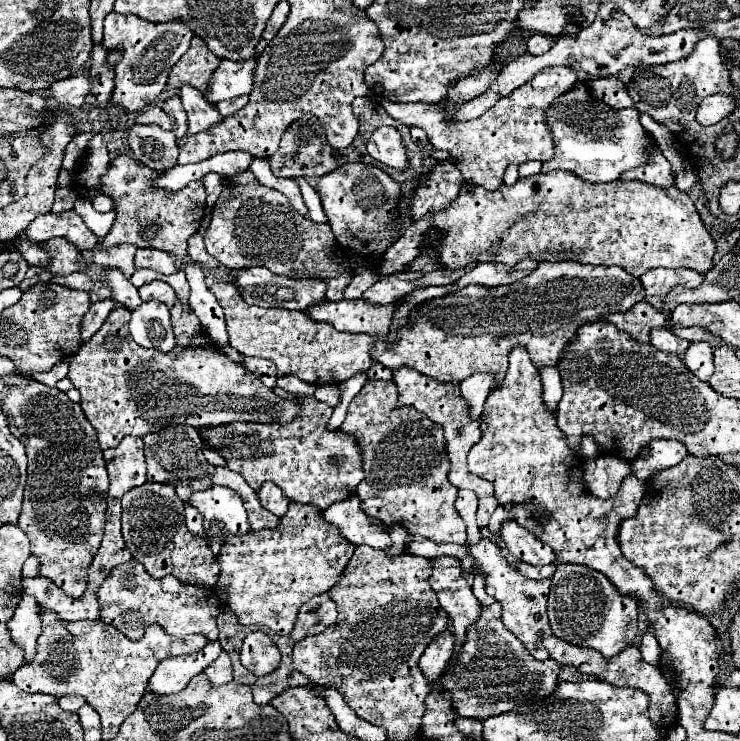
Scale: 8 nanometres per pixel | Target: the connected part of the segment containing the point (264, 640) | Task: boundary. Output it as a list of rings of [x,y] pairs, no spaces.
[[[250,633],[244,639],[240,650],[241,664],[256,676],[272,673],[280,664],[281,654],[278,647],[266,633]]]

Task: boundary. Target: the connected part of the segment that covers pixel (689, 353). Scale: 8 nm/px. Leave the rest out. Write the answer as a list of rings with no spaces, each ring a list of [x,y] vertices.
[[[690,343],[684,353],[684,363],[700,381],[708,381],[714,375],[712,347],[708,343]]]

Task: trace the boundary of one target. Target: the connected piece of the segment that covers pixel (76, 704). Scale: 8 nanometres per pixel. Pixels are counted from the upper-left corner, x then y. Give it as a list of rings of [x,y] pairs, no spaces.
[[[66,695],[66,697],[60,697],[58,703],[60,703],[60,707],[62,707],[64,711],[78,711],[78,709],[86,703],[86,699],[76,697],[76,695],[70,695],[70,697]]]

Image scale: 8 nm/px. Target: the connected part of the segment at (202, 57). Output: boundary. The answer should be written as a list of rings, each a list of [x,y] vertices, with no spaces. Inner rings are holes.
[[[192,37],[190,49],[172,67],[172,71],[168,75],[168,85],[180,87],[182,83],[188,83],[188,85],[196,87],[198,91],[206,93],[210,75],[216,71],[216,67],[220,63],[222,63],[222,59],[216,57],[200,37]]]

